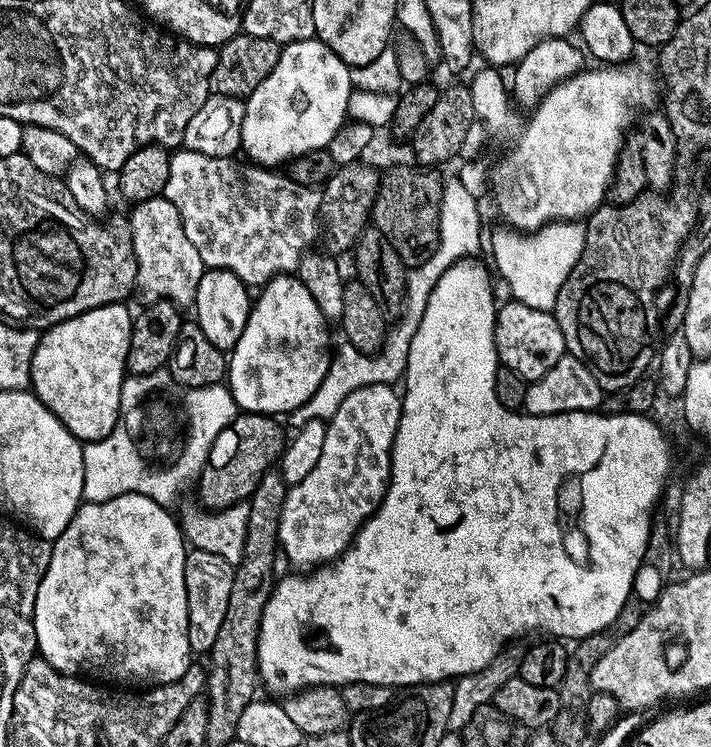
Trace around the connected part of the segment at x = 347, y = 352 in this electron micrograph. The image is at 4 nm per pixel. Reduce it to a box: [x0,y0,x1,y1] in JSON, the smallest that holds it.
[290,178,480,429]

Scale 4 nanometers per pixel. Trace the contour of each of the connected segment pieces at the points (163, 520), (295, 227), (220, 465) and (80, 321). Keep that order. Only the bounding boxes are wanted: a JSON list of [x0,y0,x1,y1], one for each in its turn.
[[34,494,194,686],[162,150,320,286],[199,412,286,512],[31,303,133,442]]

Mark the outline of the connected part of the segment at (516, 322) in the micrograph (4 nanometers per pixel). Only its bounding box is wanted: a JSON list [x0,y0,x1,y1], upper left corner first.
[496,302,566,382]

